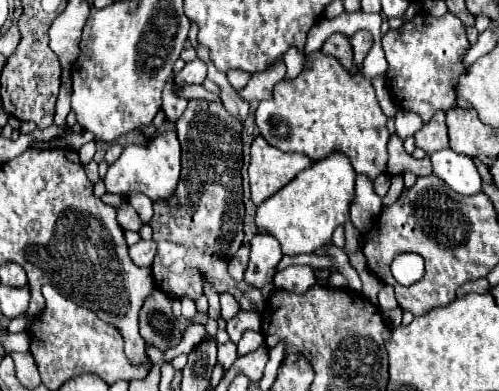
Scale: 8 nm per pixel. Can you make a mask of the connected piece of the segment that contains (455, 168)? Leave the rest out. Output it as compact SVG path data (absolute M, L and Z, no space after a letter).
M443 149L431 155L433 175L443 179L453 191L461 195L475 195L481 191L481 175L475 163L467 155L457 155L451 149Z

